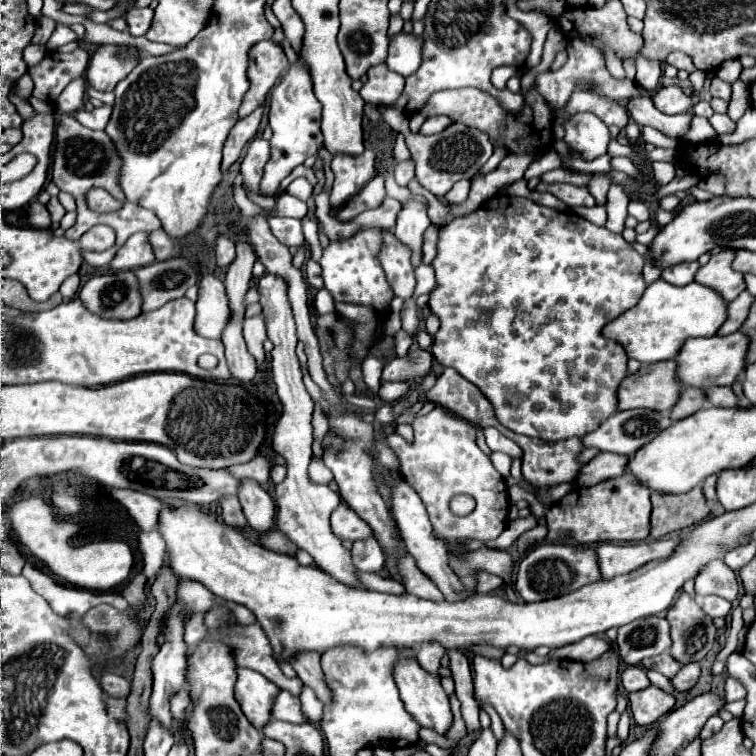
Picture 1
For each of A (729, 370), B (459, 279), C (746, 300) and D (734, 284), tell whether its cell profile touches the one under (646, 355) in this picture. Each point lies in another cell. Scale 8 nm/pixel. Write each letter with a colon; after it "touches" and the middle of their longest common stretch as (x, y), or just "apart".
A: touches (693, 337)
B: touches (617, 317)
C: touches (726, 319)
D: touches (712, 289)

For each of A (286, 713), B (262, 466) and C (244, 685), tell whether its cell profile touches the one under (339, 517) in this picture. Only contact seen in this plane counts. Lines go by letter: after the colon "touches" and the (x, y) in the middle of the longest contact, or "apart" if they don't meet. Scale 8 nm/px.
A: apart
B: apart
C: apart

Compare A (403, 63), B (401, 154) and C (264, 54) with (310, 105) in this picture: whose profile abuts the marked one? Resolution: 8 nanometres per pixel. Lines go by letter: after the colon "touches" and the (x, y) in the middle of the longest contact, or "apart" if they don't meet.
A: apart
B: apart
C: touches (270, 90)

